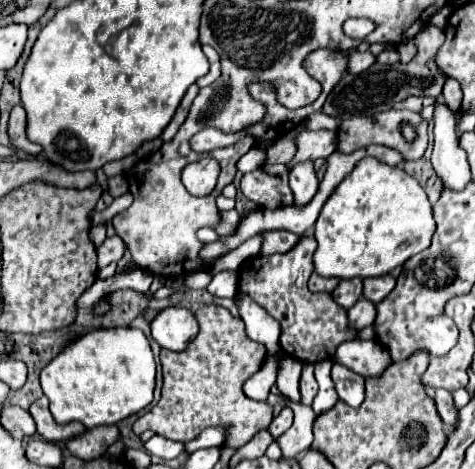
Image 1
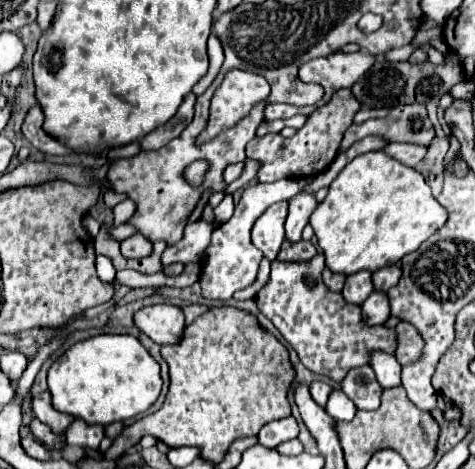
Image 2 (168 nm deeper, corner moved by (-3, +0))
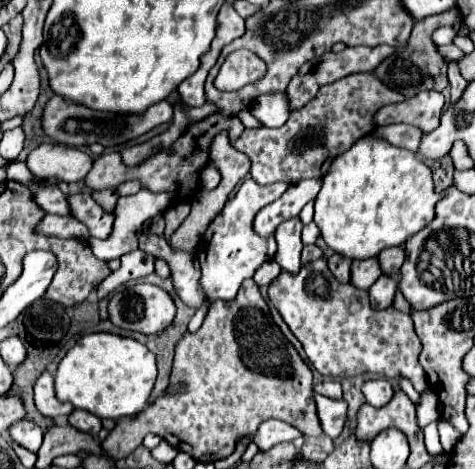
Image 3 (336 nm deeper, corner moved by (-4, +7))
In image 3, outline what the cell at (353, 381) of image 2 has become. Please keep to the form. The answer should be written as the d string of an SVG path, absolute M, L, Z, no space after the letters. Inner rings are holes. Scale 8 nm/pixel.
M375 379L375 381L367 381L363 385L363 395L367 397L367 403L373 407L383 407L391 401L395 389L387 379Z

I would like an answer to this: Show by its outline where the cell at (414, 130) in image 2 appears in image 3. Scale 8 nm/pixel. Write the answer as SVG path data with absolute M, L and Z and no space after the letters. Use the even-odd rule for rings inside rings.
M437 91L417 93L411 99L405 99L403 103L381 107L375 113L377 125L391 125L391 123L407 123L419 127L423 133L429 133L437 129L441 109L445 105L445 97Z

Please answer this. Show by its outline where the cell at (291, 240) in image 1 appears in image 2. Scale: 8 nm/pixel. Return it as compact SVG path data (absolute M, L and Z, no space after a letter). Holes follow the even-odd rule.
M284 240L282 248L280 248L280 254L278 254L278 260L304 262L304 260L310 260L314 254L316 254L316 248L314 248L312 242L306 242L306 240L298 240L298 242Z

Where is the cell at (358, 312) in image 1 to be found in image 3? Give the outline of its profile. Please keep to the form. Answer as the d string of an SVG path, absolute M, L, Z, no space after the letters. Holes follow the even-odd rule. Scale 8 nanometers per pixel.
M381 275L373 287L369 289L371 295L371 307L373 309L385 309L393 303L393 295L397 291L397 281L389 275Z

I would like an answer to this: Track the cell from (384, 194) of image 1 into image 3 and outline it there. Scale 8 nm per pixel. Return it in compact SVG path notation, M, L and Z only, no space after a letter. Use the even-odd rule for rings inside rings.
M367 135L345 153L335 157L329 173L323 177L323 187L315 199L315 223L321 229L321 237L335 251L349 259L369 259L379 255L387 247L397 247L407 241L407 237L419 233L435 215L435 201L439 195L433 191L431 169L411 151L401 147L391 147L385 139Z

